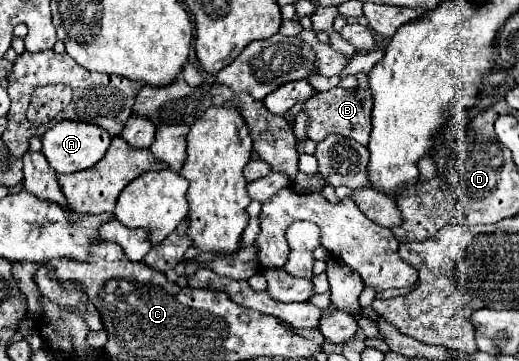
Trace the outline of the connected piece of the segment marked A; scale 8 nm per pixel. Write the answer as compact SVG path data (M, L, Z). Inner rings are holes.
M63 119L59 121L55 127L51 127L45 135L43 135L43 155L47 157L49 165L57 171L57 173L75 173L75 171L83 171L93 167L97 161L103 159L103 155L109 149L111 143L111 135L97 127L97 125L89 125L89 123L81 123L81 121L69 121Z

